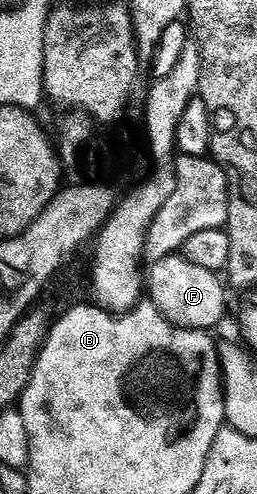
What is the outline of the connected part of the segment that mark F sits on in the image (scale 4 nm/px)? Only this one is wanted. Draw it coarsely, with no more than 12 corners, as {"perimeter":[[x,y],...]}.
{"perimeter":[[179,253],[151,263],[151,301],[209,331],[228,298],[217,271]]}

